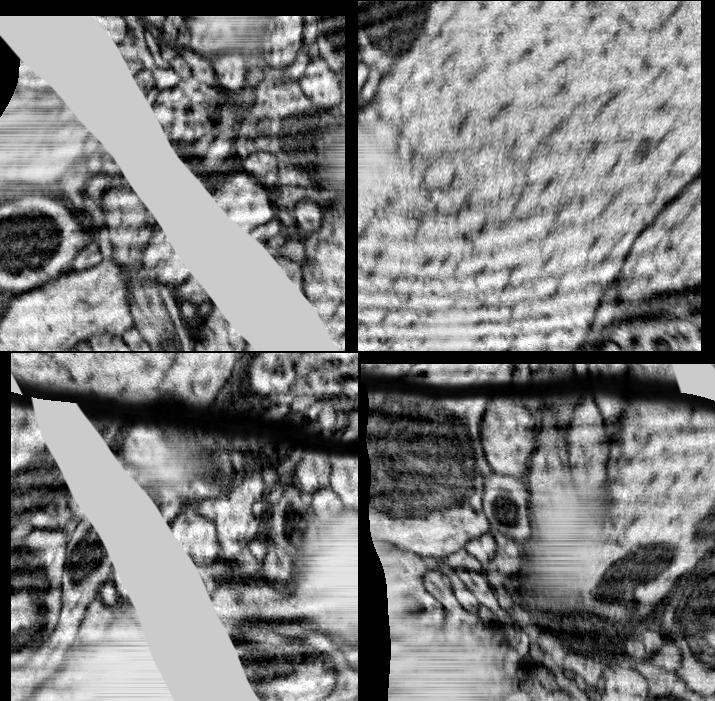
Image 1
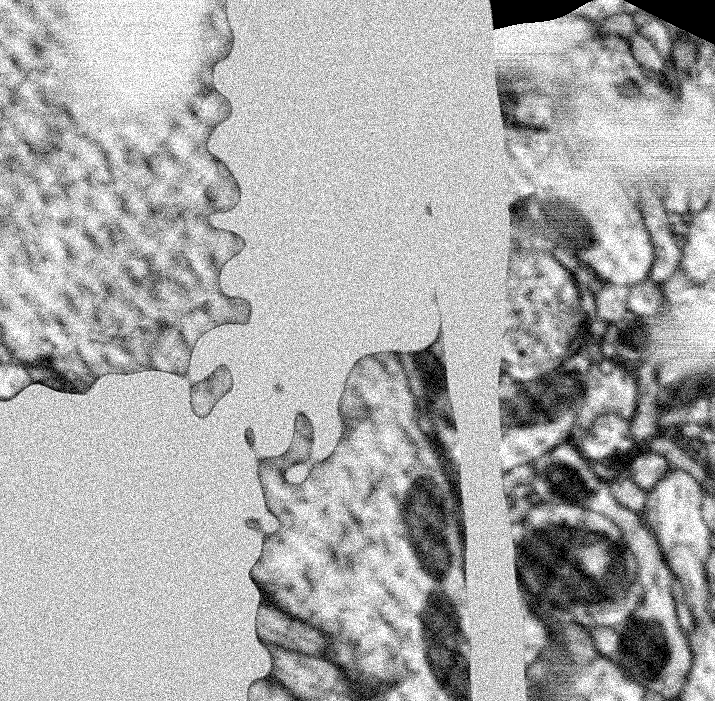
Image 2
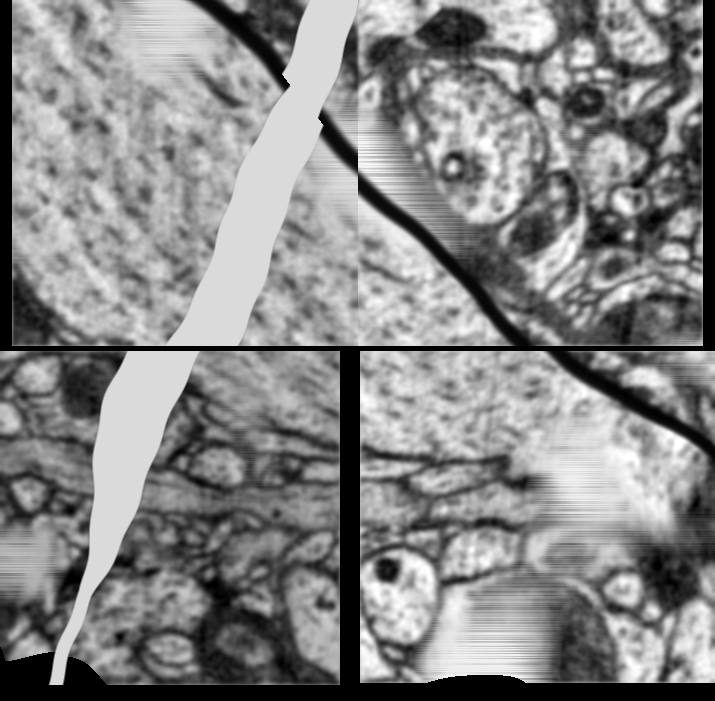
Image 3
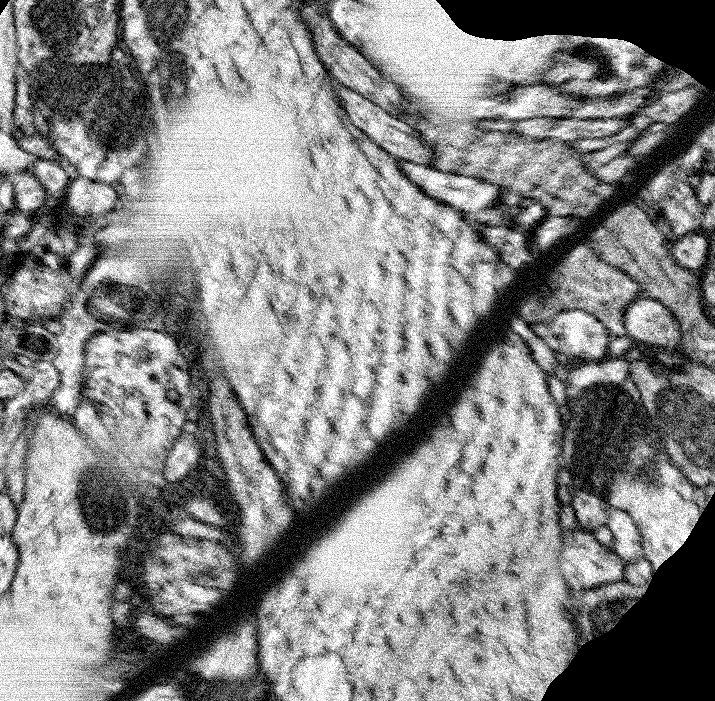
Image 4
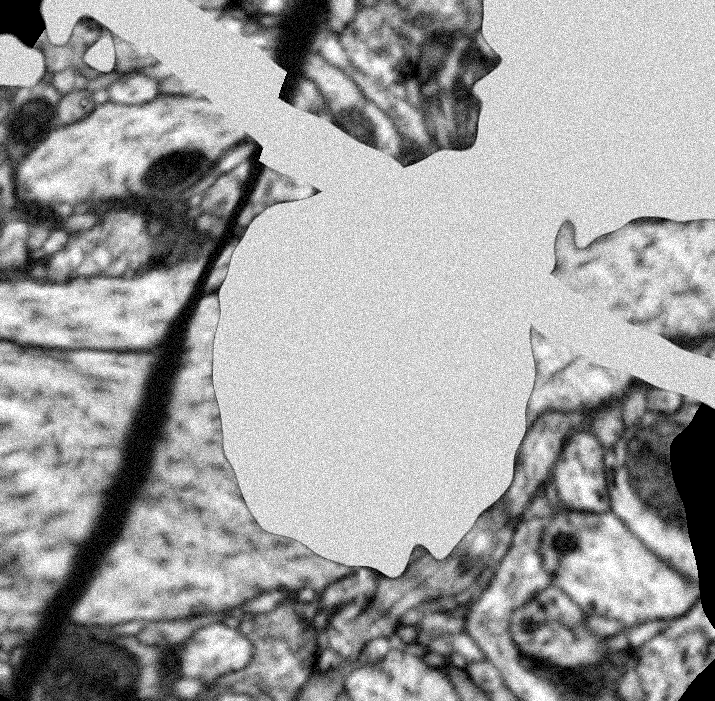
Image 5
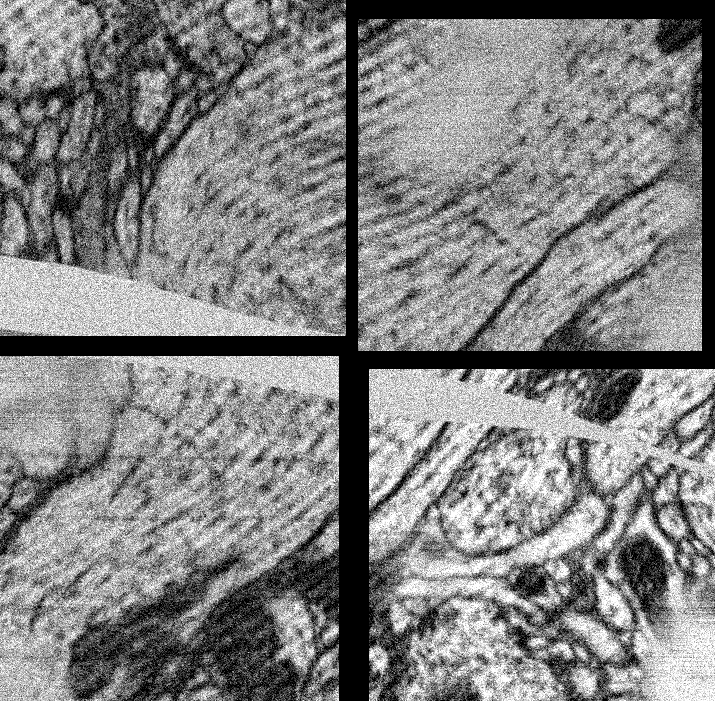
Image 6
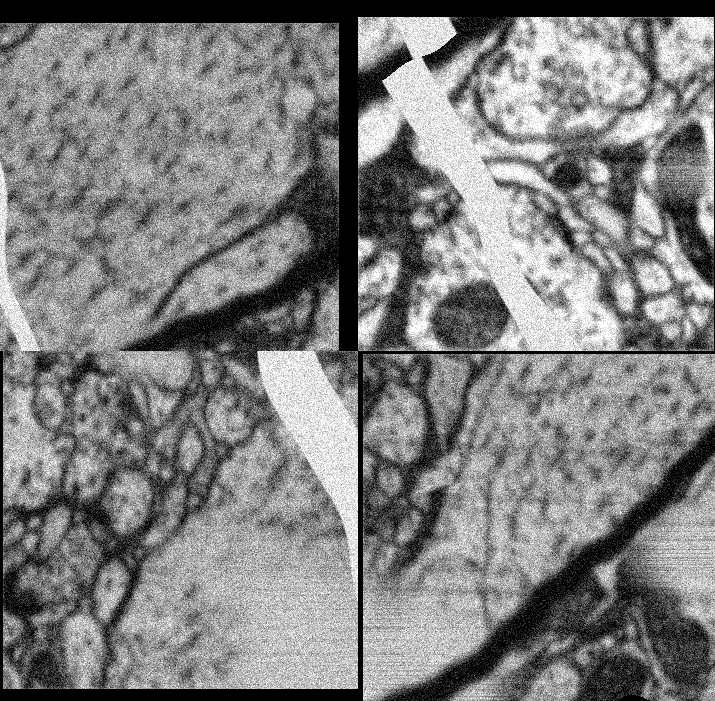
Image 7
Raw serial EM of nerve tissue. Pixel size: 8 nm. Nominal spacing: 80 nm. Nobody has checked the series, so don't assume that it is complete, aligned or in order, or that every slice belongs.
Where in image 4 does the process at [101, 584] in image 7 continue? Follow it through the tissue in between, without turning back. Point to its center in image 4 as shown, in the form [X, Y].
[467, 195]

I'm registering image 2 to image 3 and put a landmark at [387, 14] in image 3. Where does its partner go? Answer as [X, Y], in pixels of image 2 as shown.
[536, 178]

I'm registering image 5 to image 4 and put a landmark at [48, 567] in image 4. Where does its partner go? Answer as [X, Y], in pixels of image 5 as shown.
[132, 136]

